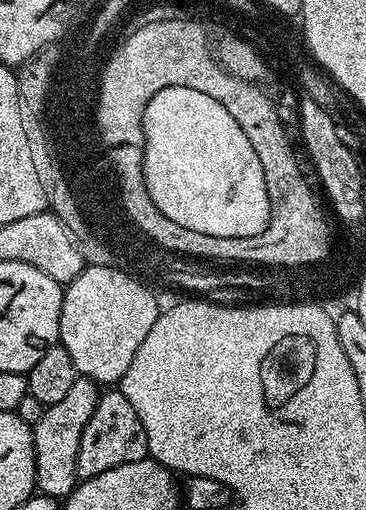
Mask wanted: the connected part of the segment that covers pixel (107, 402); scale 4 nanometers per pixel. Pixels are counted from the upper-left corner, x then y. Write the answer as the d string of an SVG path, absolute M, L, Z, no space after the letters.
M120 391L102 392L95 407L95 415L87 419L87 427L83 427L83 439L79 439L78 478L103 475L103 471L111 471L111 467L144 461L148 457L147 431L143 431L143 423L135 407L131 407L127 395L123 395Z

